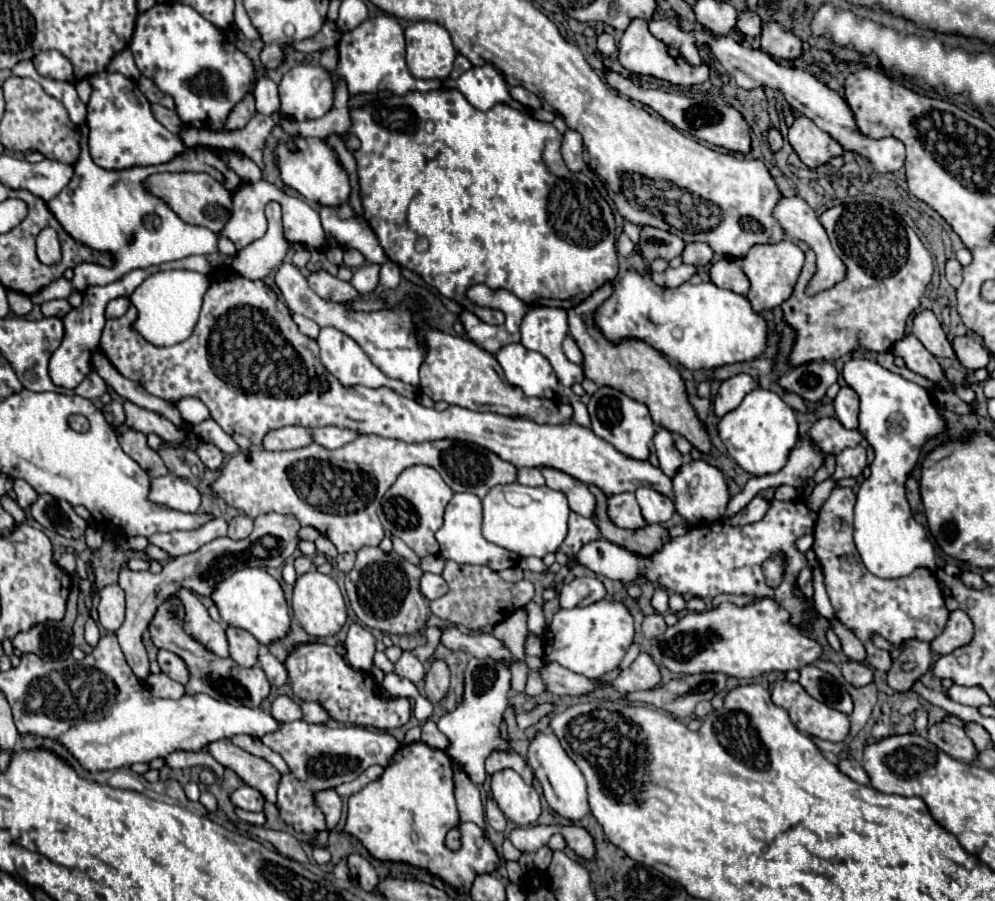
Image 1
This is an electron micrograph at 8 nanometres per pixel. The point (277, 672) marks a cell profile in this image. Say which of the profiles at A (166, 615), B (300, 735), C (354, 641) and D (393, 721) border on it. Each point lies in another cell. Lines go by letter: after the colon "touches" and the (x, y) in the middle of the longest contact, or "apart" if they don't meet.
A: touches (265, 676)
B: apart
C: apart
D: touches (287, 672)

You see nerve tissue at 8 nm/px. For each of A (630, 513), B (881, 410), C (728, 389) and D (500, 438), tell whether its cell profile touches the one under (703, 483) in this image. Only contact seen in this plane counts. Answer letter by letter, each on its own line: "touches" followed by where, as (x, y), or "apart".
A: apart
B: apart
C: apart
D: touches (671, 488)

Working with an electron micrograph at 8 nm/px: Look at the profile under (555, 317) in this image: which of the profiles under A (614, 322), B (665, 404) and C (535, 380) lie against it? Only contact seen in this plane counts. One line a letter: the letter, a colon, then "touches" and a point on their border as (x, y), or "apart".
A: apart
B: touches (567, 322)
C: touches (545, 357)

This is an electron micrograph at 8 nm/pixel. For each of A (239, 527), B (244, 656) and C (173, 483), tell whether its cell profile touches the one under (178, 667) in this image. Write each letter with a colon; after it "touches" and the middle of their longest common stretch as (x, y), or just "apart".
A: apart
B: apart
C: apart

